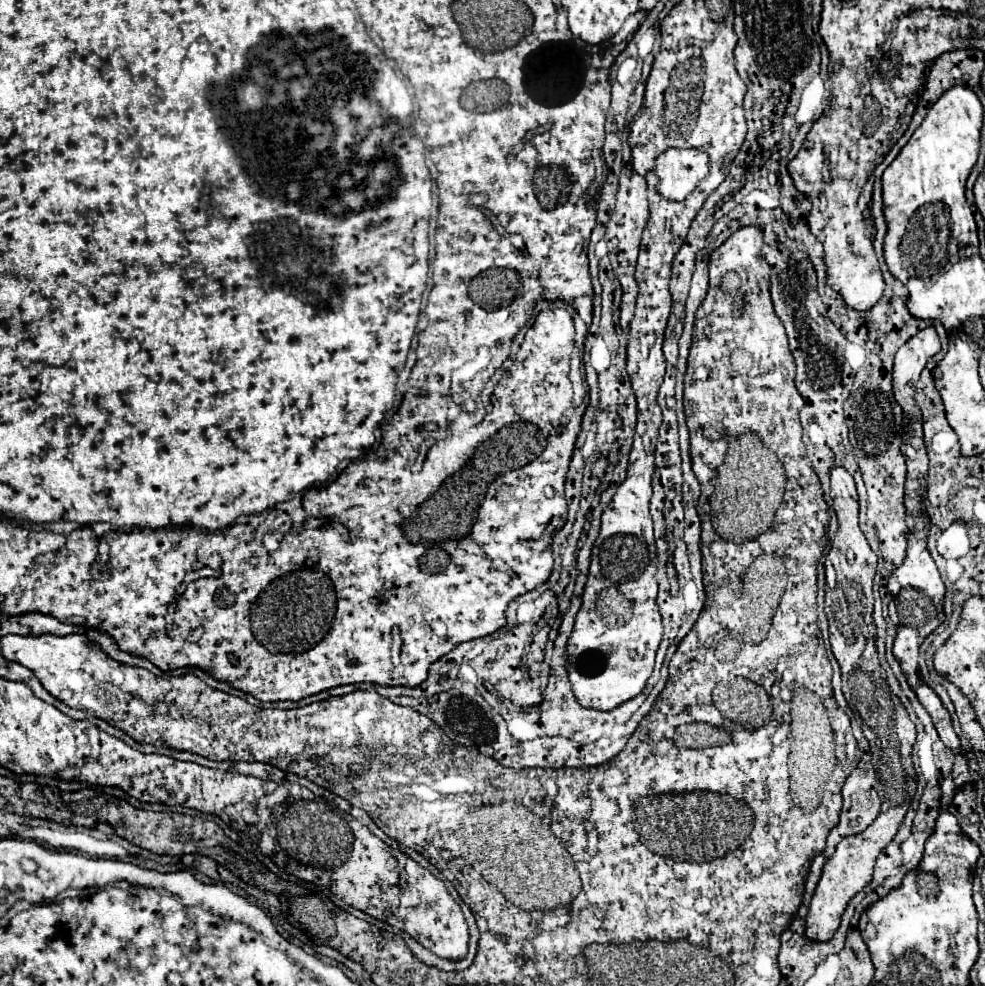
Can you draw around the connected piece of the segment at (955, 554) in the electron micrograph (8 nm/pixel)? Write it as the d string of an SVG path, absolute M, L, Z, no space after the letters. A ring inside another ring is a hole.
M955 520L937 540L937 550L943 558L951 560L951 558L961 558L969 552L969 532L967 532L967 524L963 520Z

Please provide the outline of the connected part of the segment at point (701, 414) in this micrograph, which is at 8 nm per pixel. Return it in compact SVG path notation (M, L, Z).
M745 226L741 230L737 230L735 234L731 234L719 248L715 248L709 256L709 292L703 300L703 304L697 308L695 314L695 328L693 328L693 342L689 348L689 358L687 358L687 374L685 374L685 414L687 414L687 426L689 426L689 436L691 436L691 466L693 466L693 474L697 476L699 484L701 484L701 502L709 504L713 500L713 482L717 482L717 476L721 476L721 466L725 466L727 462L727 452L731 448L733 440L739 440L745 434L759 434L763 440L763 430L767 430L765 434L765 446L775 452L775 456L779 458L779 462L785 468L785 490L787 490L787 500L783 496L779 508L775 510L773 522L769 524L769 530L763 532L767 534L767 554L775 554L779 558L783 556L807 556L805 552L809 550L809 538L813 538L813 574L817 574L817 564L819 558L827 546L827 526L829 526L829 514L827 514L827 504L823 500L823 492L821 492L821 484L811 468L811 462L805 454L805 444L801 442L801 426L799 426L799 410L803 408L803 398L797 392L793 378L795 378L795 362L793 362L793 354L789 350L787 344L787 334L785 328L781 326L779 318L773 314L773 304L771 304L771 294L769 294L769 266L765 264L765 260L761 260L761 246L763 246L763 234L755 228L755 226Z

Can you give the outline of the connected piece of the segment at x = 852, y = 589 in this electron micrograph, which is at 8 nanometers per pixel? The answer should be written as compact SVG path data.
M841 466L831 468L831 498L839 518L839 532L825 560L825 614L829 618L831 652L835 654L843 674L843 694L853 712L857 714L865 738L869 740L875 772L879 782L883 784L883 804L875 822L861 834L843 838L837 844L835 856L823 868L823 876L817 884L807 914L807 934L809 938L819 942L829 940L835 934L841 922L841 914L845 912L849 900L873 880L875 860L879 852L897 834L917 788L917 774L911 762L911 750L915 744L915 724L909 720L903 702L889 690L889 686L879 676L871 594L873 576L877 568L873 566L873 558L877 556L859 528L859 502L853 476Z

